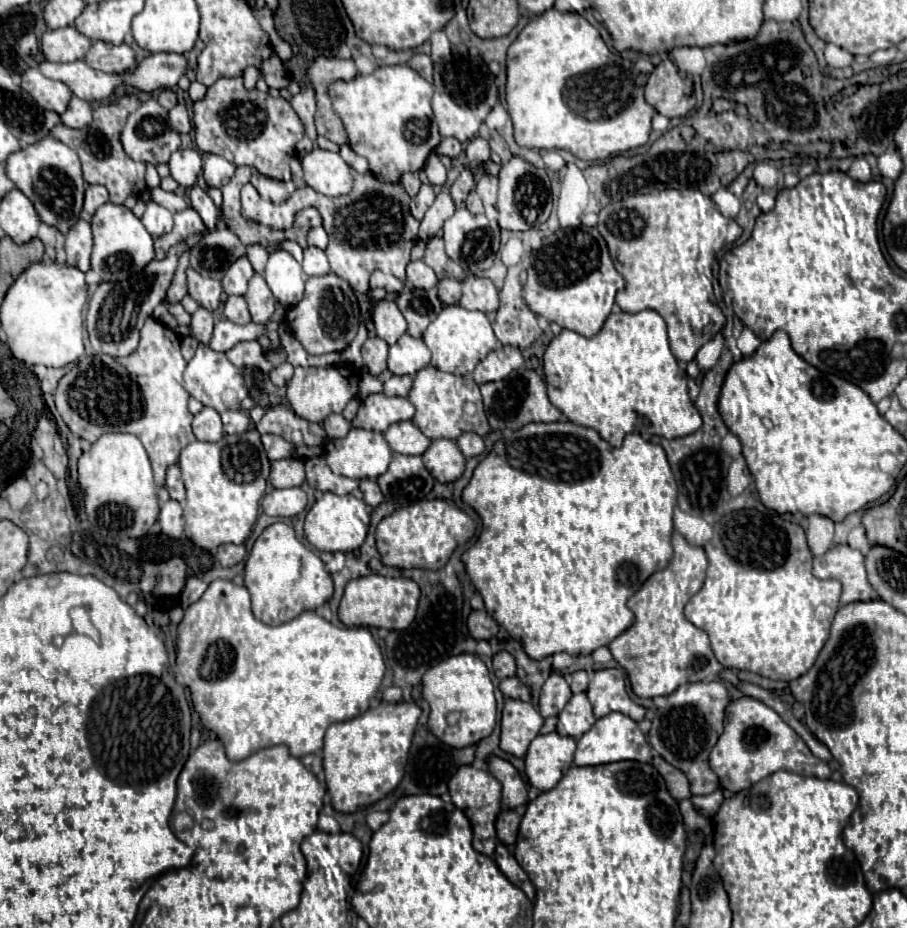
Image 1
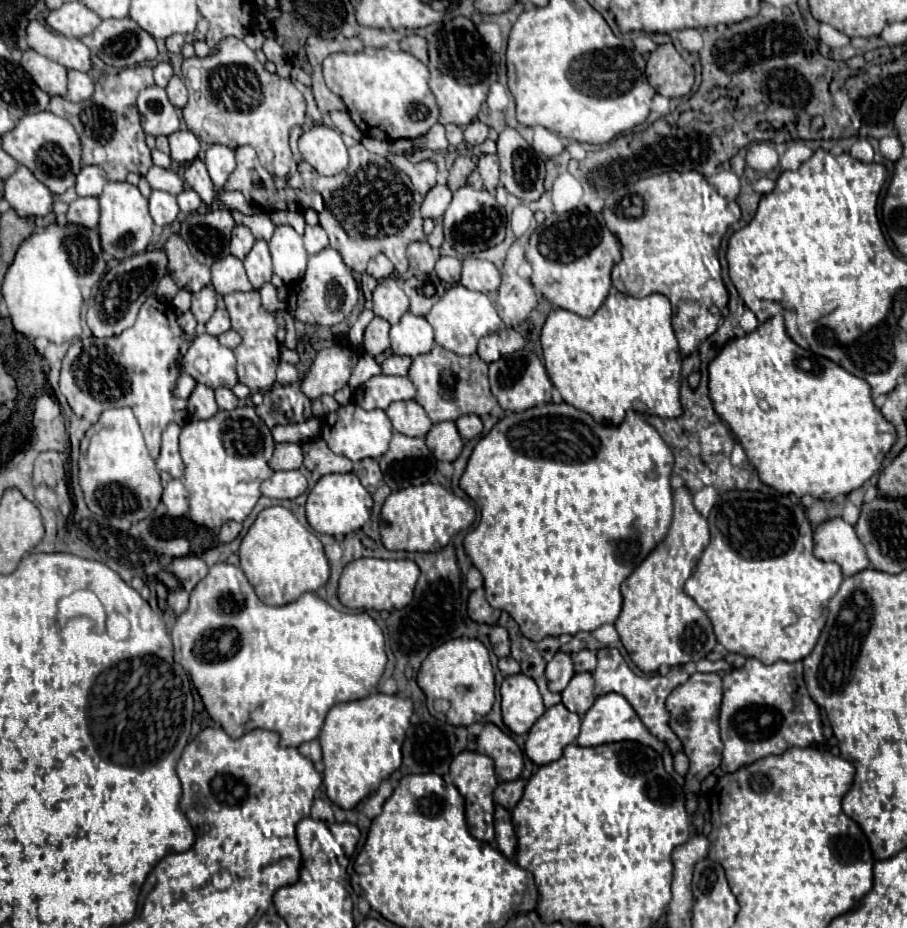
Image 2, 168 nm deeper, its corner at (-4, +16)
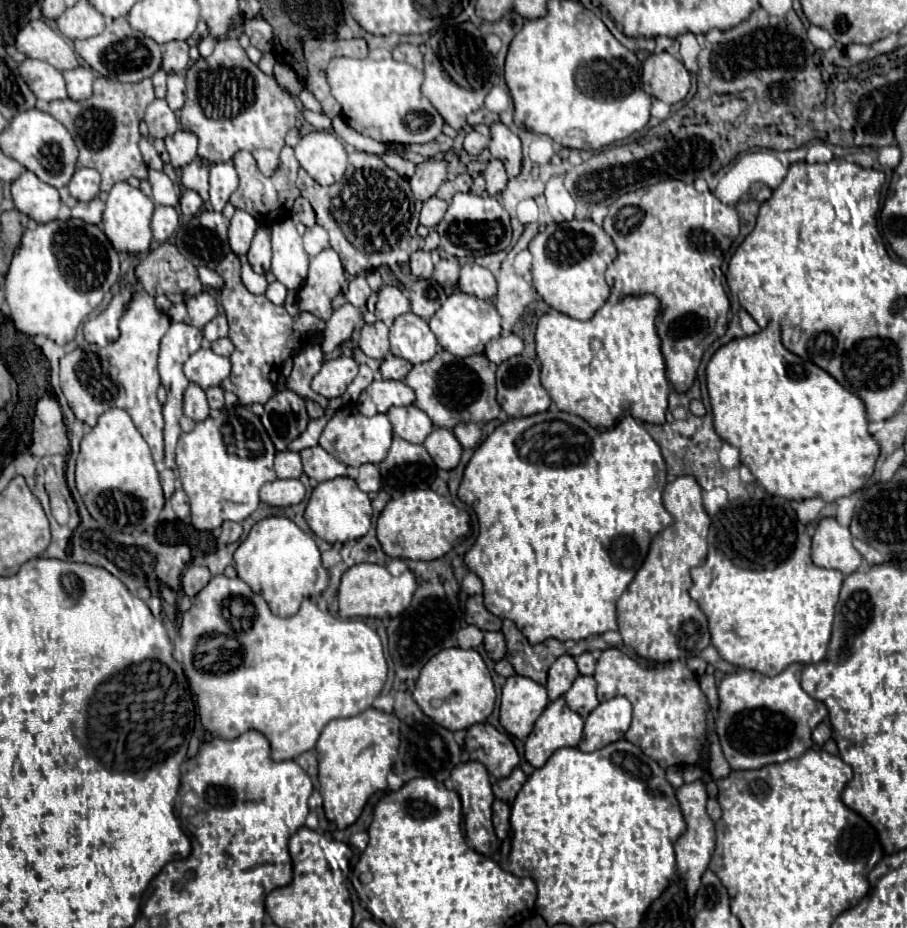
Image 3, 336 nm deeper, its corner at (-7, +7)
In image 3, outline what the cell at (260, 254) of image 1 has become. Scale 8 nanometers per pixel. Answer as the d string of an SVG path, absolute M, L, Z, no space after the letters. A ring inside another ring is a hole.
M216 163L210 167L210 203L214 211L222 211L228 203L228 197L238 187L238 175L234 165L228 163Z

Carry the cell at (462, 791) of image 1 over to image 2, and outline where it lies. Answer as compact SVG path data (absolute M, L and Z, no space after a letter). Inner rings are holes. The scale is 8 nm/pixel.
M461 752L459 756L453 758L450 764L449 772L443 776L446 784L455 784L457 790L461 792L461 796L465 798L465 808L467 808L467 824L471 834L477 840L483 842L493 842L495 838L495 824L493 824L493 812L495 812L495 804L493 804L493 792L499 784L497 774L495 774L495 764L489 756L485 754L477 754L477 752Z

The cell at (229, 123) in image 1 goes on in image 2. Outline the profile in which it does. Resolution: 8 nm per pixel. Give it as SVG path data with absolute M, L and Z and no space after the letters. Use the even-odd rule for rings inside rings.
M225 38L219 44L219 52L215 56L205 58L187 58L183 60L183 78L189 90L189 102L183 108L183 118L189 130L207 144L225 144L229 148L237 146L253 146L263 168L267 168L273 176L287 176L291 168L291 148L289 148L289 132L293 126L303 126L307 122L305 116L305 98L291 84L291 80L283 80L277 74L269 74L263 64L257 60L255 52L239 38Z

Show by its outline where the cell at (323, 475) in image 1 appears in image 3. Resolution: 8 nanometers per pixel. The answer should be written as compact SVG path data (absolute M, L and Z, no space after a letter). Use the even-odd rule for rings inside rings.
M320 445L308 447L300 451L304 473L316 481L328 481L346 475L346 465L336 461L330 453L326 453Z

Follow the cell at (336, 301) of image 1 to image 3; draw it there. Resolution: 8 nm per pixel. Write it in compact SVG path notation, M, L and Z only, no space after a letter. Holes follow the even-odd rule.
M328 247L310 259L306 283L298 291L300 311L308 311L326 321L332 315L330 303L342 289L346 289L344 267L338 253Z

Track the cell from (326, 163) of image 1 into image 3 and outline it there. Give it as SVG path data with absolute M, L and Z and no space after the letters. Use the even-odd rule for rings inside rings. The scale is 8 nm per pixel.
M312 131L294 147L298 163L320 185L332 185L344 177L346 149L332 131Z

